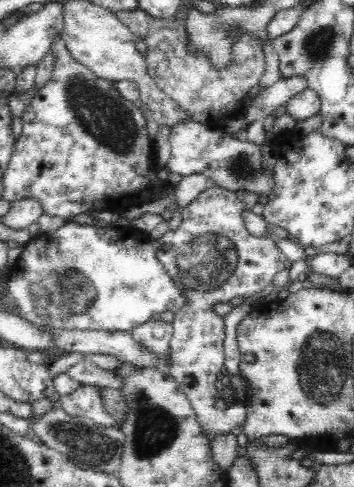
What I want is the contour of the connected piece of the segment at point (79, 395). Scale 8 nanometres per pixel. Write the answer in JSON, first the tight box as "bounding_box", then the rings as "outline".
{"bounding_box":[57,384,113,427],"outline":[[[81,384],[69,395],[60,396],[57,406],[67,415],[87,418],[99,426],[113,427],[113,418],[103,405],[102,389],[98,385]]]}

